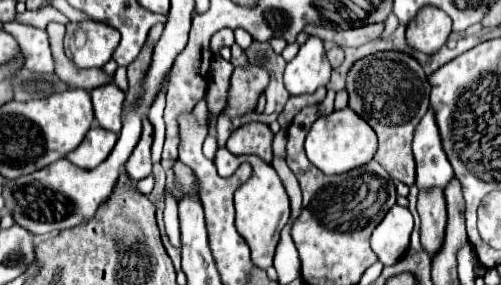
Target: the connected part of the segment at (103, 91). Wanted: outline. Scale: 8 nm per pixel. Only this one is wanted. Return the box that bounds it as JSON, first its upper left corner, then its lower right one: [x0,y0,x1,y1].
[91,84,125,134]

